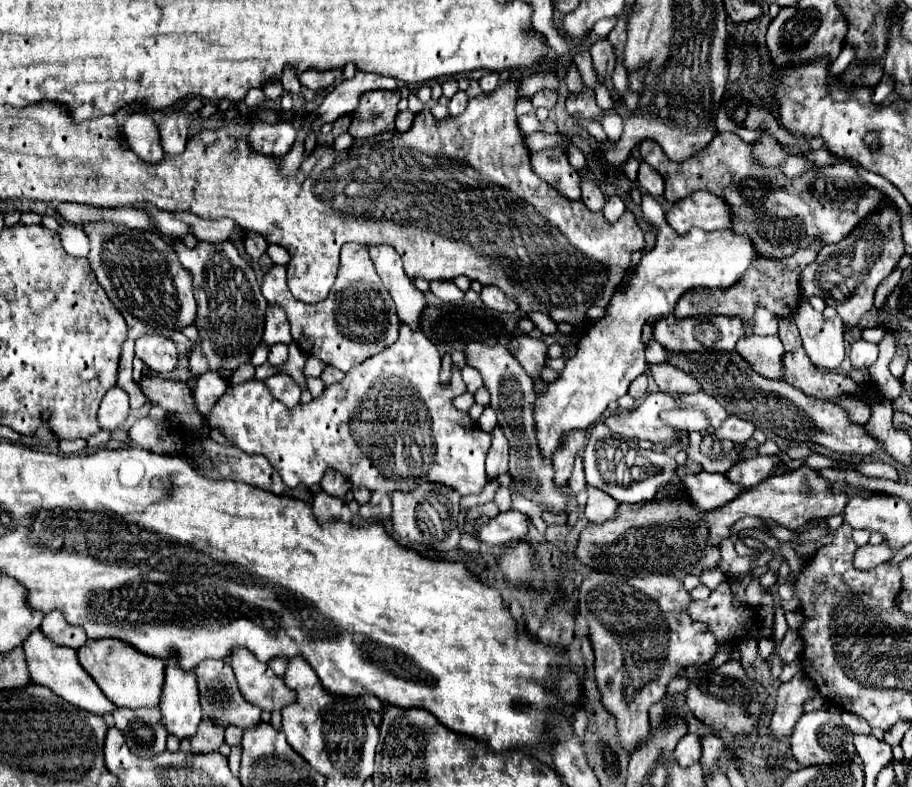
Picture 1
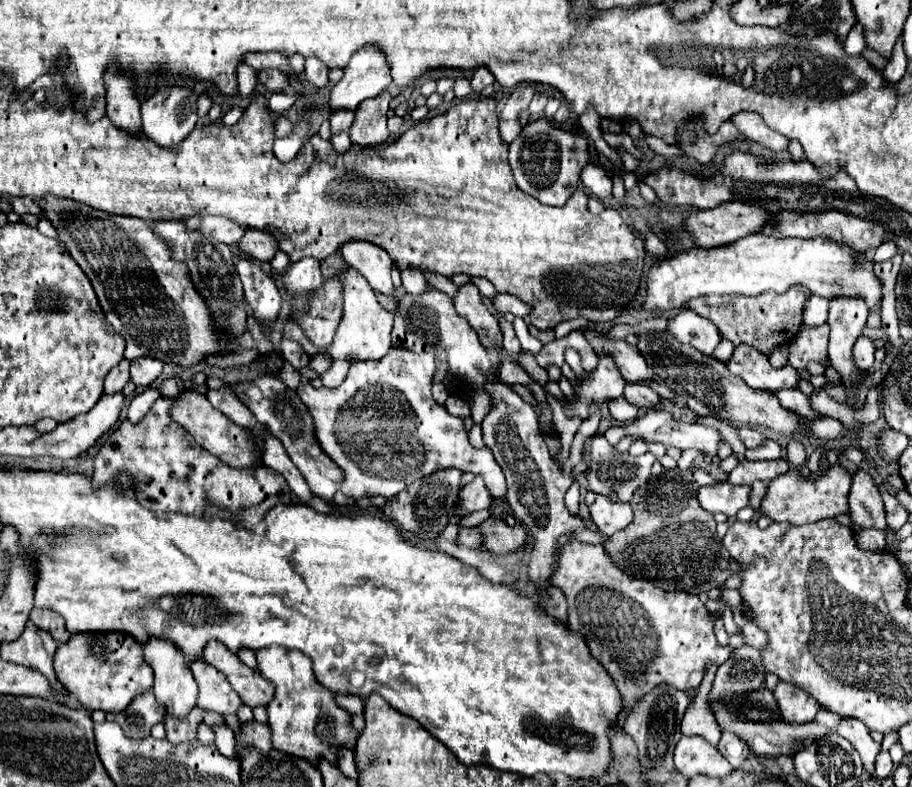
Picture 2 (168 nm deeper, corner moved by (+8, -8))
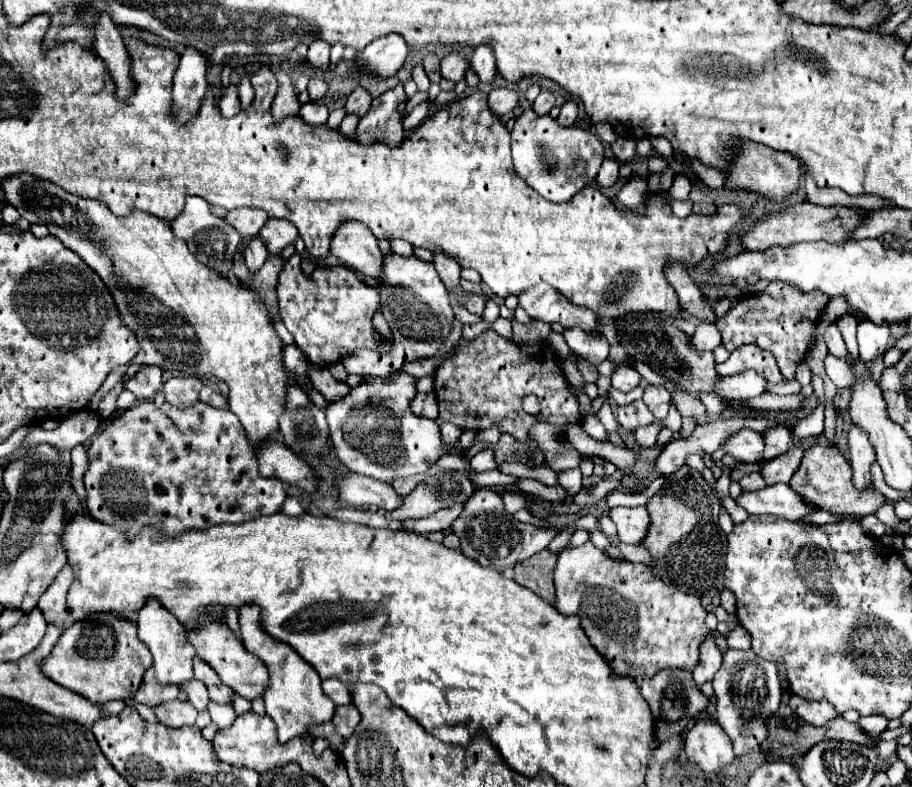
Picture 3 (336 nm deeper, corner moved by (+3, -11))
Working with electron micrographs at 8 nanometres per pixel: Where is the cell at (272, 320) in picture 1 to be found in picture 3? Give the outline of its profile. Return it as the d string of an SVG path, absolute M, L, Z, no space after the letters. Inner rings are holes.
M258 237L250 239L248 245L246 245L246 251L244 251L244 261L246 261L246 267L252 275L256 275L262 269L266 257L268 257L266 245Z

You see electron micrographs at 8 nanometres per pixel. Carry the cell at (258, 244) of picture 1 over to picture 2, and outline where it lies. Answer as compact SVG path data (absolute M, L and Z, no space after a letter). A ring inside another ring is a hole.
M247 228L245 236L239 242L239 248L241 252L245 252L247 256L259 262L269 262L279 250L277 240L269 232L255 230L255 228Z

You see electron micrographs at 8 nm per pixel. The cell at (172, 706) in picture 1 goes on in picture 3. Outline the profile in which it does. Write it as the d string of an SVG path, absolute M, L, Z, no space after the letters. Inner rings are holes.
M154 599L146 601L146 605L138 611L138 637L150 649L150 653L154 657L154 671L156 671L158 683L182 687L184 683L188 683L194 677L192 657L196 653L194 653L194 647L188 641L184 627L178 623L178 619L168 609L164 609Z

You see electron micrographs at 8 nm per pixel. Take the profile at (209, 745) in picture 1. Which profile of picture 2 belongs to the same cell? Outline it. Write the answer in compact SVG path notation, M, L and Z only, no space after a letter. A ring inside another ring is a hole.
M199 706L191 708L191 712L185 718L175 718L171 714L165 714L163 724L165 724L167 740L171 744L179 744L179 742L185 742L185 740L195 740L199 722L203 722L203 710Z

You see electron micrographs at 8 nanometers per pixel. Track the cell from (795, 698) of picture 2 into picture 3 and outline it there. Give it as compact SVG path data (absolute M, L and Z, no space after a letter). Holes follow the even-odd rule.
M792 695L788 705L794 709L796 715L800 715L806 723L810 725L816 725L816 727L822 727L824 723L828 723L830 719L836 717L836 711L830 703L826 701L808 701L808 699L802 699L798 695Z

